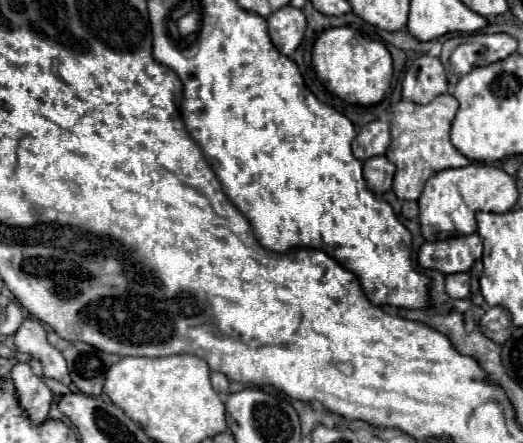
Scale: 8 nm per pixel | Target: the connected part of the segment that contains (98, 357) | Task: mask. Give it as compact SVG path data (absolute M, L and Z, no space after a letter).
M50 333L48 341L56 349L60 349L62 355L66 357L72 383L82 393L98 397L104 389L106 369L110 369L110 365L114 365L114 361L120 361L120 357L94 349L92 345L82 343L82 341L64 341L56 333Z

